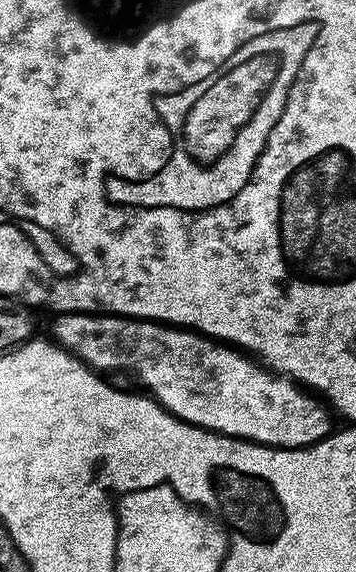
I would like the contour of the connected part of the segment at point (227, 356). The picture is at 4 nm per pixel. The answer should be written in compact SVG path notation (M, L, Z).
M57 313L52 322L51 341L64 350L71 350L77 358L80 358L86 365L97 372L104 370L129 370L132 374L140 377L140 382L145 391L155 398L160 405L166 407L176 418L183 422L189 422L195 426L201 426L212 430L216 434L228 434L231 438L244 438L247 442L260 442L263 446L278 446L281 450L297 450L299 446L315 446L323 438L333 433L332 418L334 414L331 409L315 393L309 392L305 387L295 383L283 374L275 373L265 368L257 359L249 356L245 351L217 342L214 338L207 338L205 334L199 334L196 330L185 330L183 326L170 326L162 322L149 322L139 318L124 318L121 314L66 314Z

